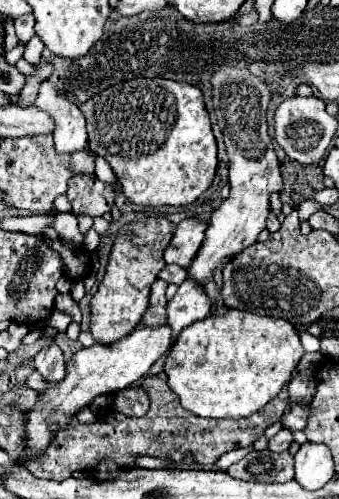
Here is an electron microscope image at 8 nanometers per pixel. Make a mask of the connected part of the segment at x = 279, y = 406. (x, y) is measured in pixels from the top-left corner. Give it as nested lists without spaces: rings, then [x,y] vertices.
[[[160,372],[156,376],[146,376],[142,380],[142,388],[146,390],[150,398],[150,408],[146,416],[142,418],[128,418],[120,412],[108,410],[102,418],[98,418],[94,424],[80,424],[70,422],[66,430],[60,430],[54,442],[48,446],[48,452],[42,458],[34,458],[26,464],[26,468],[36,478],[56,480],[62,482],[72,476],[76,470],[92,470],[100,460],[108,458],[114,460],[120,468],[132,468],[136,456],[154,456],[154,458],[170,458],[172,462],[180,462],[184,456],[192,456],[196,464],[212,466],[222,454],[250,446],[254,440],[258,440],[268,426],[278,422],[284,414],[284,408],[288,408],[288,382],[280,394],[264,406],[264,410],[258,410],[256,414],[248,418],[200,418],[192,412],[184,410],[176,398],[176,394],[166,384],[166,374]]]

